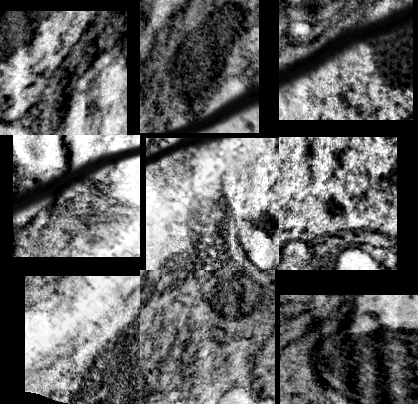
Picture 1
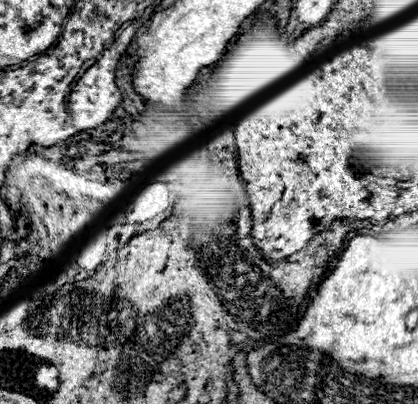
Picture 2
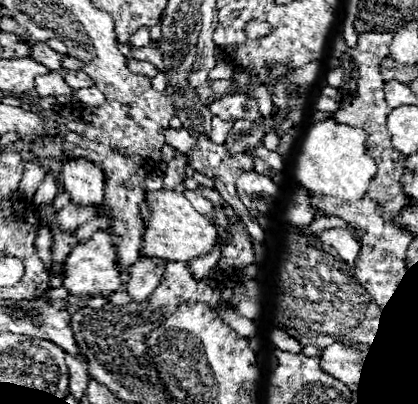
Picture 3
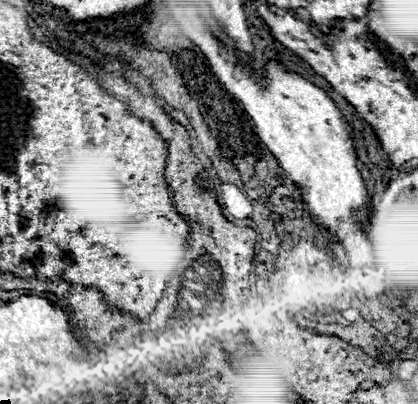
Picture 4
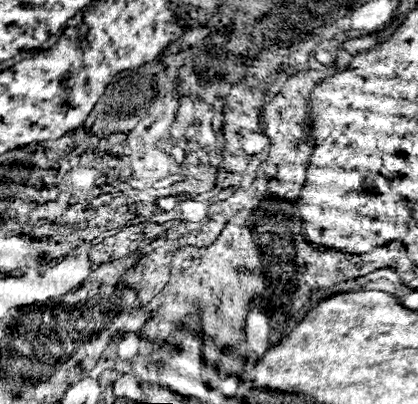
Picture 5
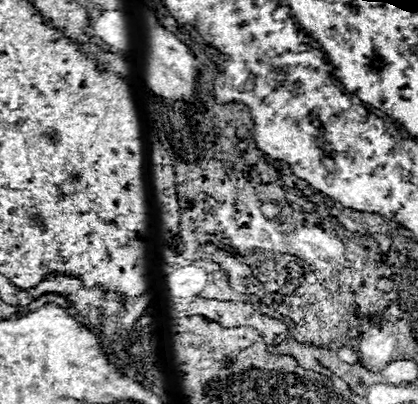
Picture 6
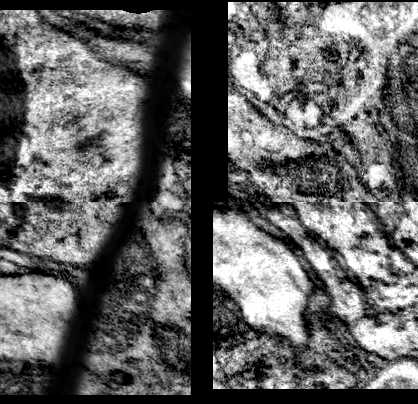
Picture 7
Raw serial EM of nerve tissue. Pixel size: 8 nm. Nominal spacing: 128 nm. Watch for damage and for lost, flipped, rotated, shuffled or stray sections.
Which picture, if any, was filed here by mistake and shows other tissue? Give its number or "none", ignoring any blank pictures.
3

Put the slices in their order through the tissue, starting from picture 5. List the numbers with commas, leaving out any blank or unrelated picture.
5, 6, 2, 7, 4, 1

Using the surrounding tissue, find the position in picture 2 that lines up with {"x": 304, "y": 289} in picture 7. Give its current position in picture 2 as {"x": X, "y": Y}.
{"x": 121, "y": 85}

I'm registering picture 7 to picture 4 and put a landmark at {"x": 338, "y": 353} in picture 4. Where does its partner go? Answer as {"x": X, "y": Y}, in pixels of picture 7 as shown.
{"x": 303, "y": 153}

